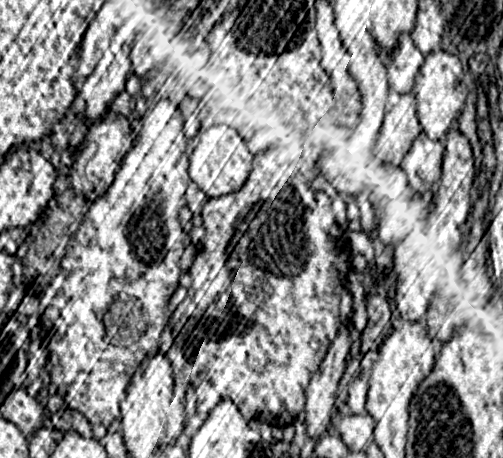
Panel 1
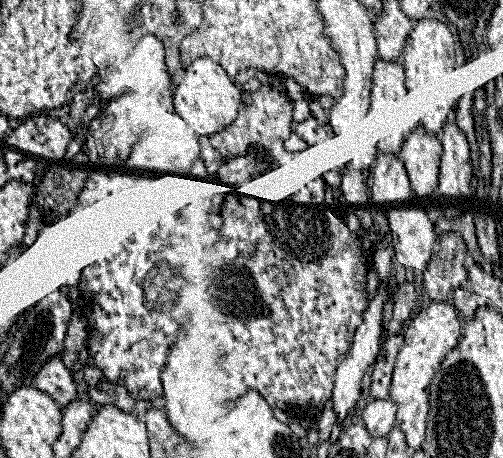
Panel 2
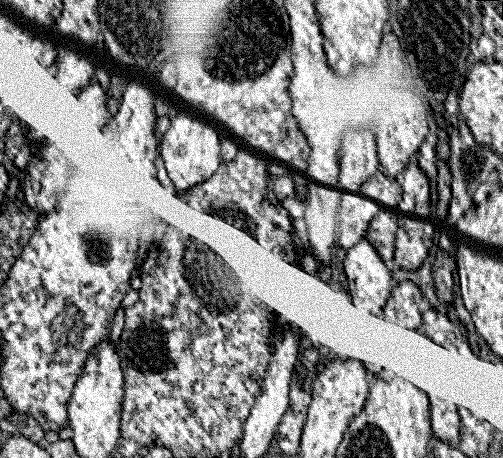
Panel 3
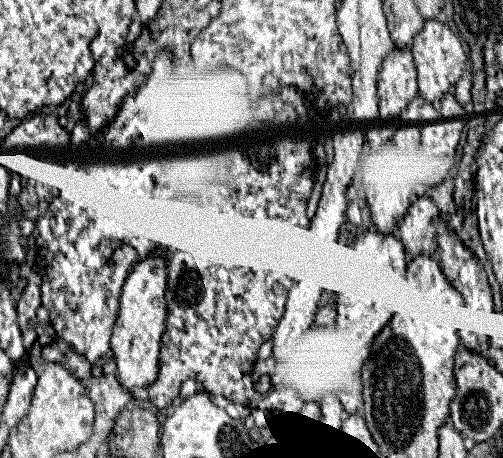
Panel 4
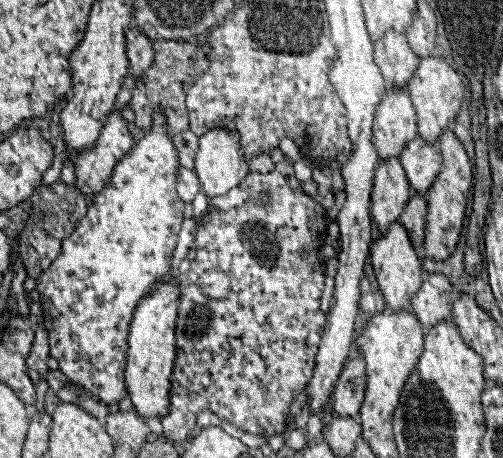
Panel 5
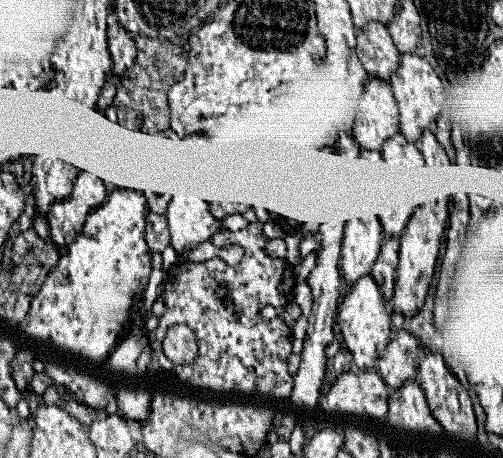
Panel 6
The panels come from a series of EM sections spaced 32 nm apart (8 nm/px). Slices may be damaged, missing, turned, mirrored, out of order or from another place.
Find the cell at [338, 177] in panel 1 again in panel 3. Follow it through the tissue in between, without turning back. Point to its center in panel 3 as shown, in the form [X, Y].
[285, 185]

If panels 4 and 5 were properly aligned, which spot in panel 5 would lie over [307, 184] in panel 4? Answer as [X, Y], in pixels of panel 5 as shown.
[319, 281]

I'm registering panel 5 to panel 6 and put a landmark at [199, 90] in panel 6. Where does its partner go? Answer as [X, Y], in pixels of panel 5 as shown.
[217, 90]

